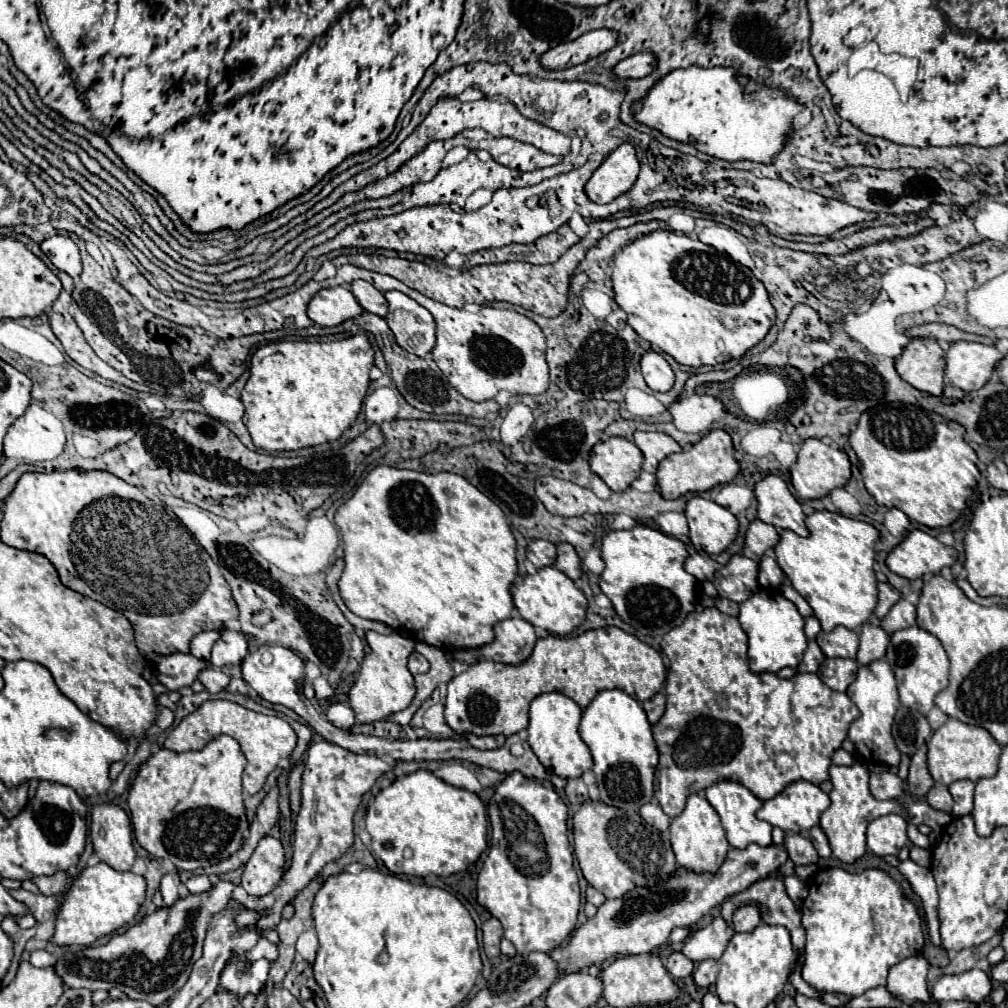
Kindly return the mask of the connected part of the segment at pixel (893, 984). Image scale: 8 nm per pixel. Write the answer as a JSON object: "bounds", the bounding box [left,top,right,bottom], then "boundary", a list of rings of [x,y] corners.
{"bounds":[886,955,930,1001],"boundary":[[[922,955],[908,957],[890,969],[886,987],[900,1001],[930,1001],[926,985],[928,967],[930,963]]]}

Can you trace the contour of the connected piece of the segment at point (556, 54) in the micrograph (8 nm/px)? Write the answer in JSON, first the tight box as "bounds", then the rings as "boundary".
{"bounds":[540,29,618,69],"boundary":[[[596,29],[580,35],[570,43],[562,43],[540,57],[546,69],[566,69],[580,65],[592,57],[598,57],[618,43],[618,33],[612,29]]]}

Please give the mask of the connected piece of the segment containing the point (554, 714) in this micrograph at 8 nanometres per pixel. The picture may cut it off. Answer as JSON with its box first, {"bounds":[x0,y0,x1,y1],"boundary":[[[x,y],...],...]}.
{"bounds":[528,693,592,779],"boundary":[[[544,693],[538,695],[530,705],[530,725],[528,725],[528,743],[540,763],[556,773],[562,779],[580,777],[584,771],[592,769],[592,753],[588,745],[580,737],[580,719],[582,709],[578,703],[574,703],[570,697],[562,693]]]}

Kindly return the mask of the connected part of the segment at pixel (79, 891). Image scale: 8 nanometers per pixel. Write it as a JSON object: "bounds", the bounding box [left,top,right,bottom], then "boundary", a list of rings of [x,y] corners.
{"bounds":[56,863,146,945],"boundary":[[[106,863],[86,867],[66,893],[62,911],[56,917],[56,945],[92,945],[96,939],[132,923],[146,899],[146,879],[132,871],[116,871]]]}

